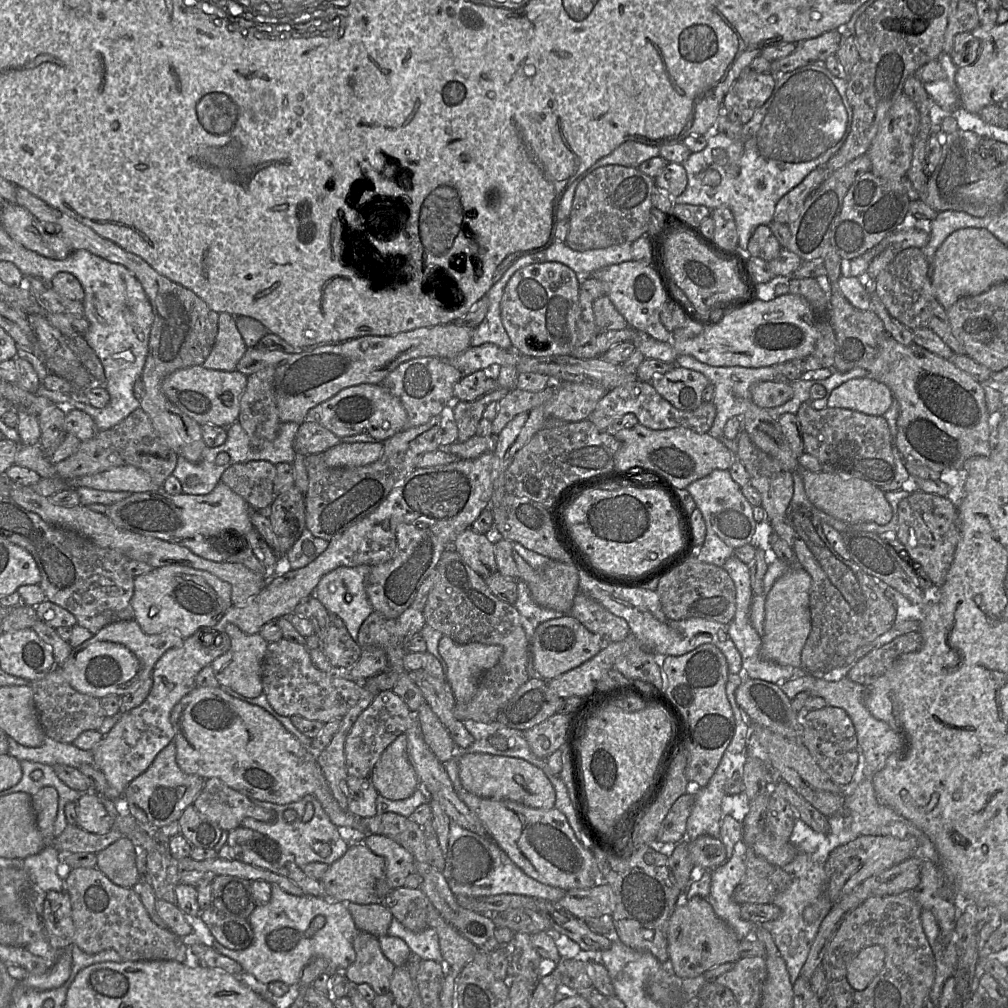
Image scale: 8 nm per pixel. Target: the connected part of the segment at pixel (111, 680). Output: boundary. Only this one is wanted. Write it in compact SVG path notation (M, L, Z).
M135 619L114 622L73 649L61 665L61 671L70 685L80 693L99 699L109 695L124 696L151 678L157 661L168 650L179 648L183 643L184 638L175 632L146 634Z

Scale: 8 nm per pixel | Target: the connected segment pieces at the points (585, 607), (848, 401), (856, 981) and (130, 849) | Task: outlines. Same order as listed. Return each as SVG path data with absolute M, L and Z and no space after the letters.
M581 591L574 597L569 614L587 630L601 637L605 643L623 641L631 634L623 618L615 616Z
M870 377L853 378L831 391L828 408L844 408L871 416L883 416L891 407L893 394L883 383Z
M875 945L868 947L856 955L847 966L847 980L857 990L865 990L884 966L884 948Z
M121 837L96 855L96 867L114 884L132 888L141 878L136 867L136 847L128 837Z

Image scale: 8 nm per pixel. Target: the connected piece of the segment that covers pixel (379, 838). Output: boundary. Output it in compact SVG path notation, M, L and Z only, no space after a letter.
M371 834L365 845L385 860L385 876L391 890L404 886L405 879L414 872L413 855L400 844L382 834Z

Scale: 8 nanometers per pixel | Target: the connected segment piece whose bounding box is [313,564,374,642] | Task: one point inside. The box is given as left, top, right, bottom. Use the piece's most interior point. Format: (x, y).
(342, 591)

